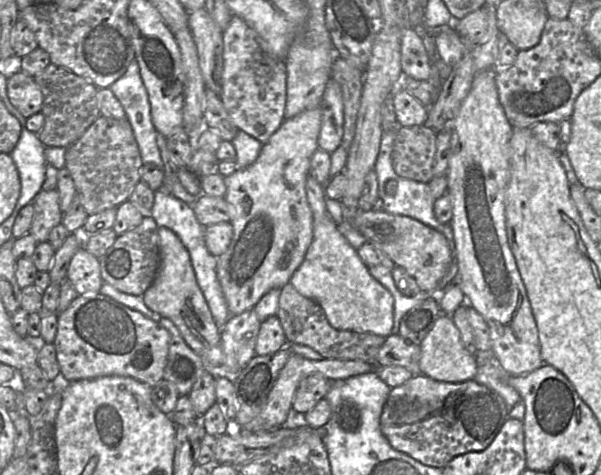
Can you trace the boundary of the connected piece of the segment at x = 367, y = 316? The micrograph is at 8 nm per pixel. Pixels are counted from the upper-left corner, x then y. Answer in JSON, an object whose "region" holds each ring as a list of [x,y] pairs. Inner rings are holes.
{"region":[[[309,175],[305,189],[313,214],[313,239],[289,283],[301,295],[318,303],[334,328],[367,332],[386,338],[393,328],[394,300],[391,293],[371,276],[357,250],[329,216],[325,206],[324,186]]]}

